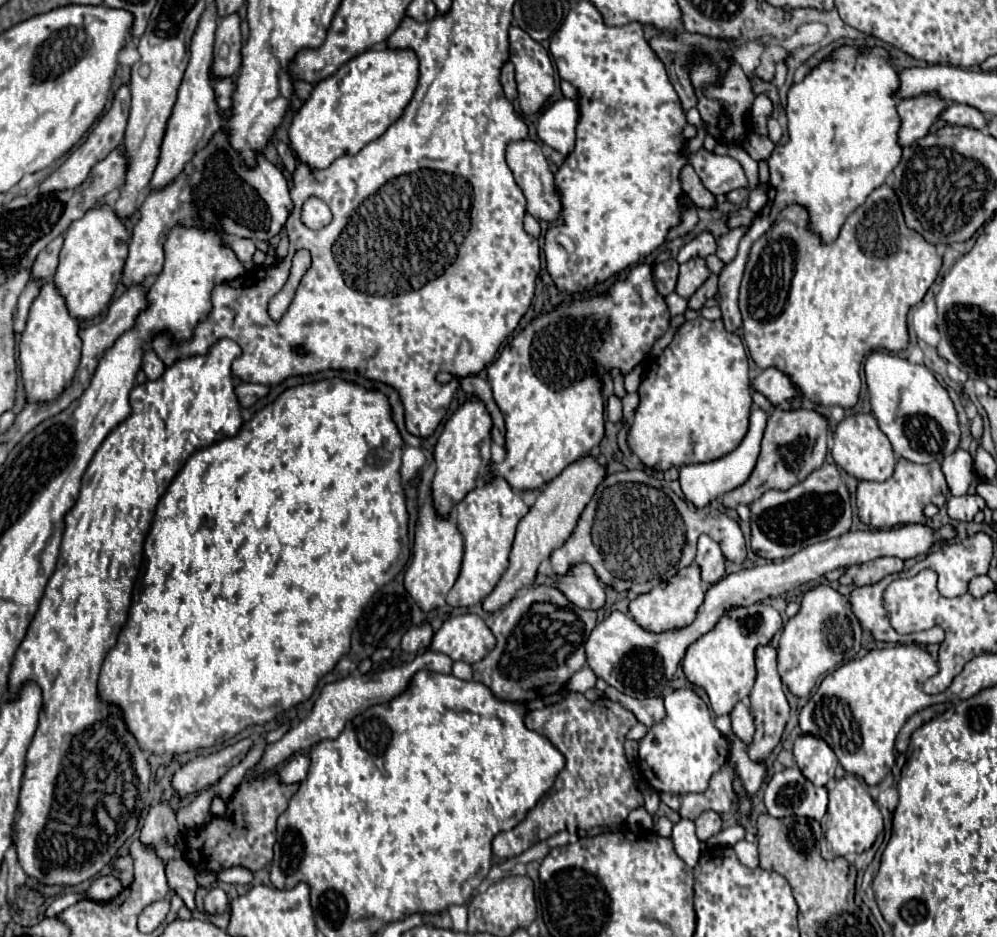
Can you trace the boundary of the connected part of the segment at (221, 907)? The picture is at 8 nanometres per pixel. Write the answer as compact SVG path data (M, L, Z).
M213 887L205 895L205 911L207 913L223 913L223 911L227 911L227 907L229 907L229 901L227 901L227 895L223 889Z

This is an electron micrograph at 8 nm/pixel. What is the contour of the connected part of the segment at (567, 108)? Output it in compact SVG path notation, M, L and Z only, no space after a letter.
M559 99L549 105L537 123L537 135L543 143L569 155L575 147L575 125L579 119L579 107L573 99Z

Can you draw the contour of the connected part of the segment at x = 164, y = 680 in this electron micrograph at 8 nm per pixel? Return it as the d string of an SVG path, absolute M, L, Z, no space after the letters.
M331 379L303 383L283 391L275 403L257 411L235 437L217 441L189 457L157 505L145 541L143 565L133 589L129 619L119 633L117 645L109 651L99 677L101 701L105 705L119 705L127 731L139 741L139 749L151 755L183 755L207 749L209 745L221 745L245 727L263 725L311 697L317 681L349 651L351 631L371 595L387 585L409 559L409 515L399 477L401 453L403 441L391 419L387 397L379 391L367 391L359 385Z

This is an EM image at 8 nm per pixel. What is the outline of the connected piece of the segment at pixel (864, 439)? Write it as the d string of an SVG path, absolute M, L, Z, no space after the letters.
M863 413L849 415L841 423L837 423L837 427L833 431L831 455L833 455L835 463L845 473L849 473L851 477L855 477L859 481L863 481L863 479L885 481L885 479L889 479L893 475L893 469L895 469L895 463L897 463L897 457L895 457L895 453L891 449L891 443L879 431L875 417L873 415L863 415Z

